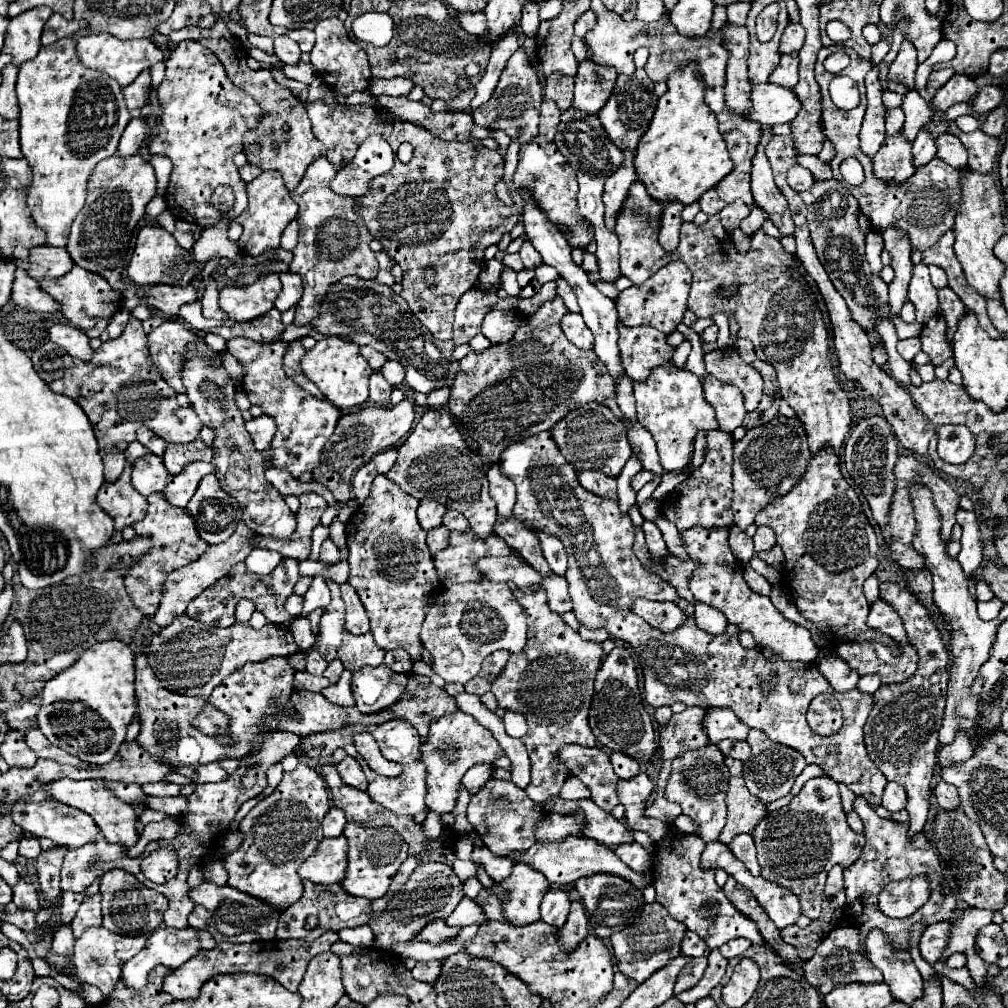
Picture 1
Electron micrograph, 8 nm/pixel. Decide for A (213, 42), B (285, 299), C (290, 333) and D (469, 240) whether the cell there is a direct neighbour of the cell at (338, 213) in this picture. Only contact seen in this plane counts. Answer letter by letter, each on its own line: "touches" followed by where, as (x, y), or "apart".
A: touches (306, 170)
B: touches (302, 285)
C: touches (301, 325)
D: touches (361, 219)

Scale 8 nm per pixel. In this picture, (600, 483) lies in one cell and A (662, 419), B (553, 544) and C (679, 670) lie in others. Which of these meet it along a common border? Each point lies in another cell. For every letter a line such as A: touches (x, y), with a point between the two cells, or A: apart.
A: apart
B: apart
C: touches (590, 490)

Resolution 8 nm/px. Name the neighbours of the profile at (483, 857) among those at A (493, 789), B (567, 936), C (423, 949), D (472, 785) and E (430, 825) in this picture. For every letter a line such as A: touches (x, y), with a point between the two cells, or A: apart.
A: touches (494, 854)
B: apart
C: apart
D: apart
E: apart

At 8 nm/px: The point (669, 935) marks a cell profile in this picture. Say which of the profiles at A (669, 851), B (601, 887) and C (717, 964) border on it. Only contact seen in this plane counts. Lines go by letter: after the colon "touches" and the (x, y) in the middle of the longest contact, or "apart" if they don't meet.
A: touches (670, 914)
B: touches (629, 925)
C: apart

